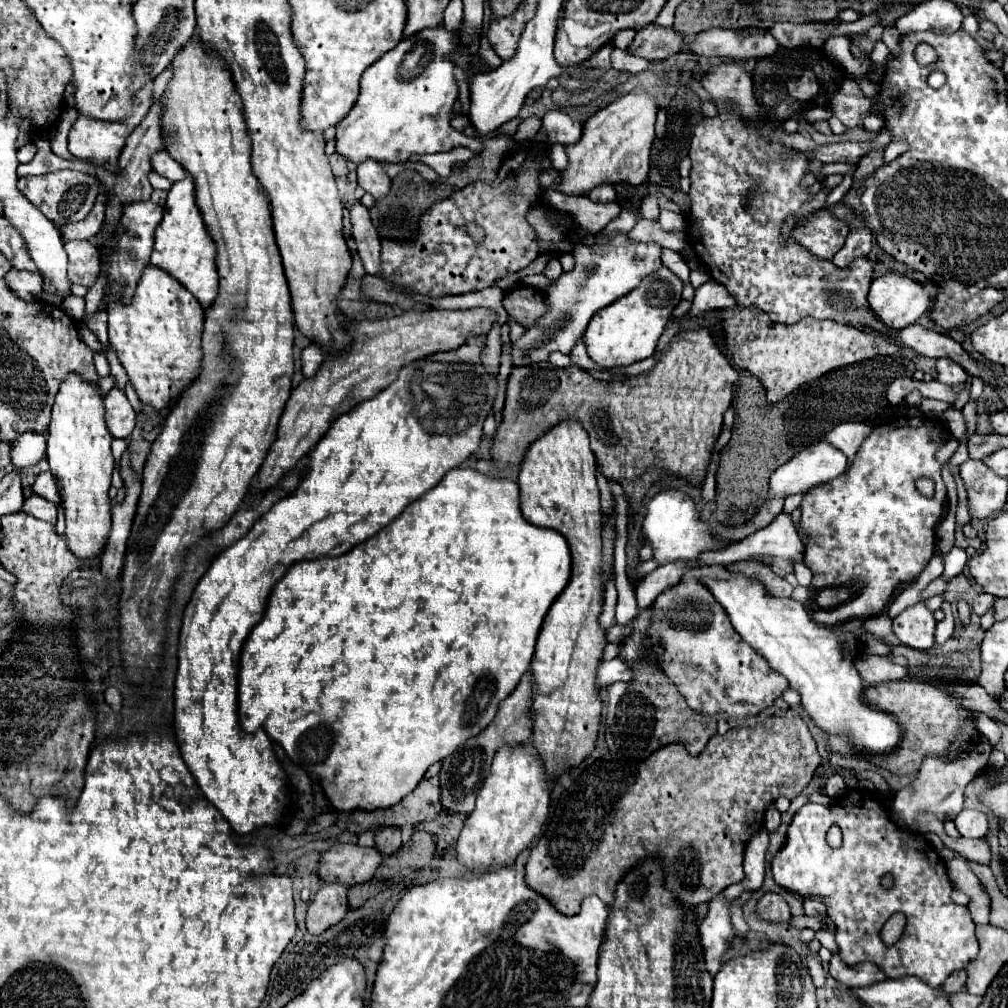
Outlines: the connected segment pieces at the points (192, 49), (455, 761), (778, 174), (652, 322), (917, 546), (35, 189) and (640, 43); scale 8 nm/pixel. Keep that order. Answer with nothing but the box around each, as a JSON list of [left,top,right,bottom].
[[120,41,294,683],[440,671,534,813],[688,63,994,383],[584,265,682,367],[800,417,950,627],[18,169,100,227],[628,23,684,61]]

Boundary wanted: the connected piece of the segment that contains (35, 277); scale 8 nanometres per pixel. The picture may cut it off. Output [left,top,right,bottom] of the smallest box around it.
[4,269,42,301]

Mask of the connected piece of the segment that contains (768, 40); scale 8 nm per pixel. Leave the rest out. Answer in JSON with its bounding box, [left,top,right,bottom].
[688,29,776,59]

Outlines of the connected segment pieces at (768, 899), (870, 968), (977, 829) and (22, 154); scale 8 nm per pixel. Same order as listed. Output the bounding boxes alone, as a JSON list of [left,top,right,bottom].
[[756,893,792,921],[830,953,886,987],[956,809,988,839],[18,141,38,163]]

